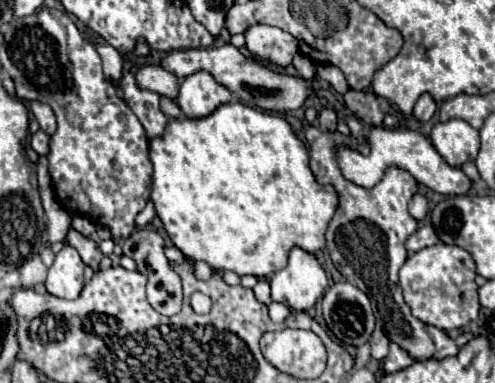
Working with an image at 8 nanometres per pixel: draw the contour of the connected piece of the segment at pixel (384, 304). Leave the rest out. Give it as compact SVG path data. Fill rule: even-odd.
M313 125L307 129L305 137L309 143L311 171L315 179L319 183L331 183L339 193L339 207L327 229L327 249L335 267L347 277L349 283L353 283L365 295L369 295L373 311L381 321L387 337L399 343L413 359L443 359L449 355L457 355L459 347L451 337L447 337L441 329L427 325L411 315L411 309L403 301L399 287L397 273L407 259L405 241L409 235L417 231L417 221L407 211L409 199L417 193L417 181L407 171L389 167L385 171L385 177L375 187L359 187L341 175L335 149L343 145L367 155L367 145L359 145L355 137L345 137L341 133L325 133Z

